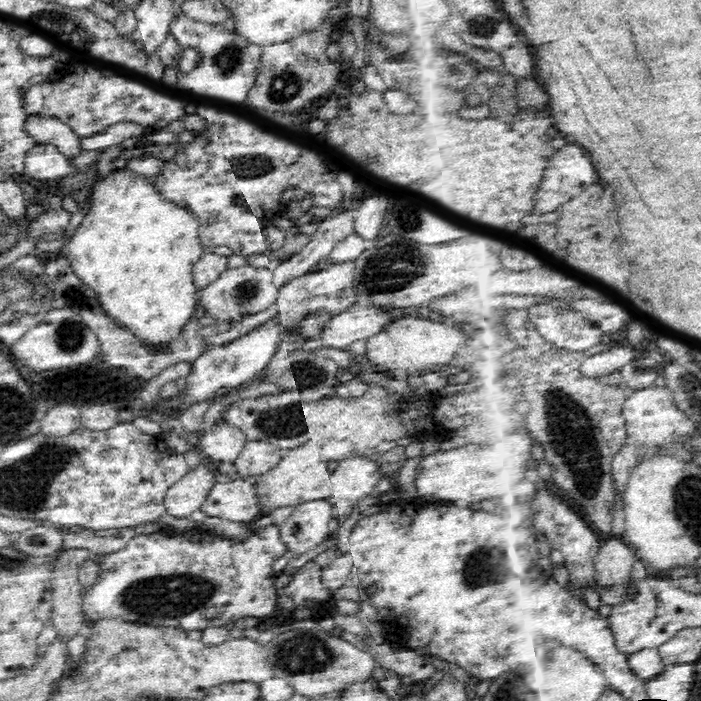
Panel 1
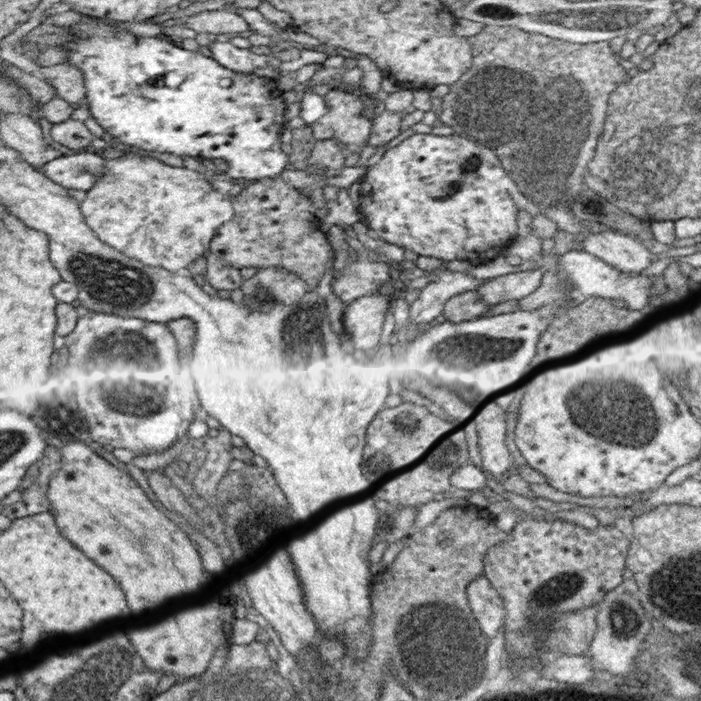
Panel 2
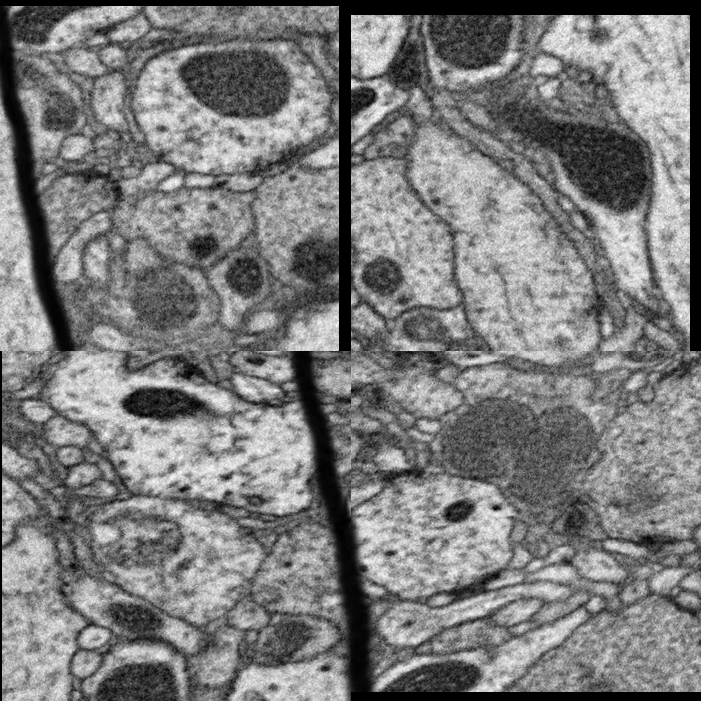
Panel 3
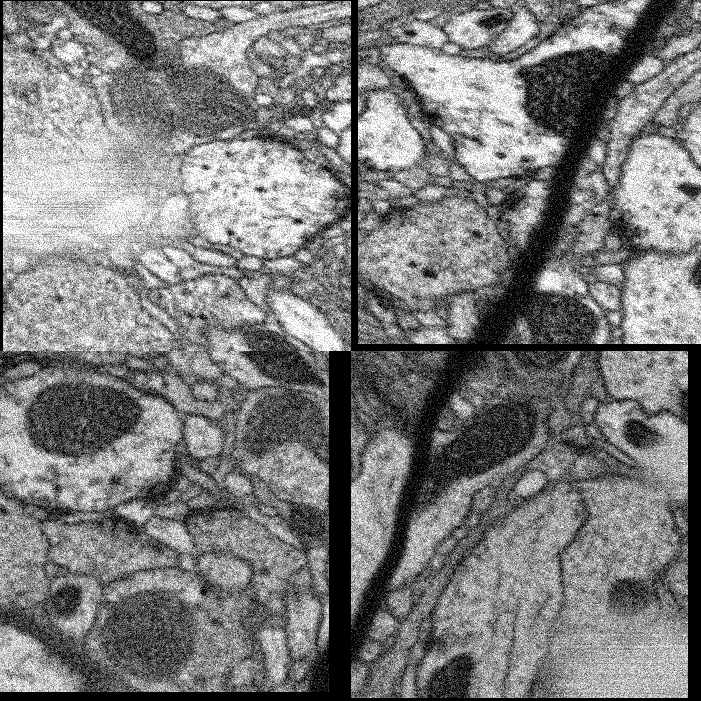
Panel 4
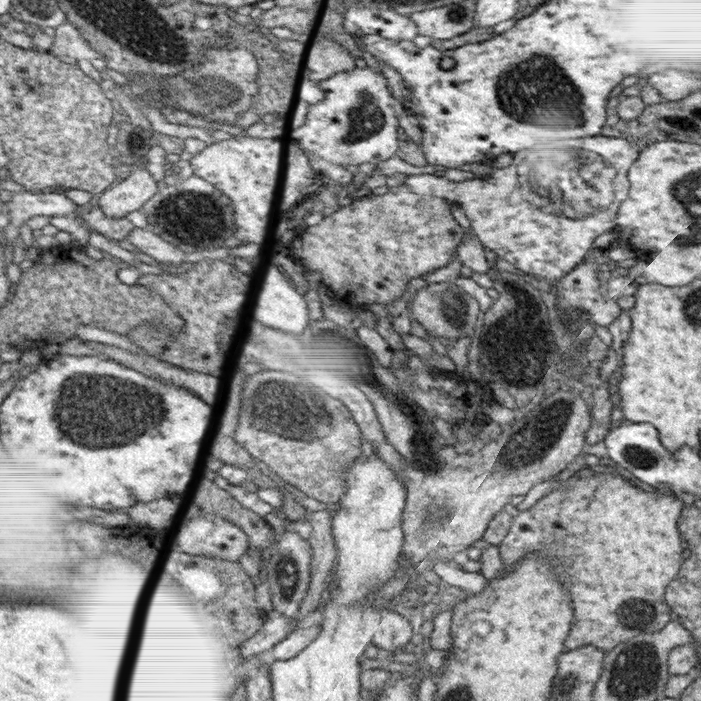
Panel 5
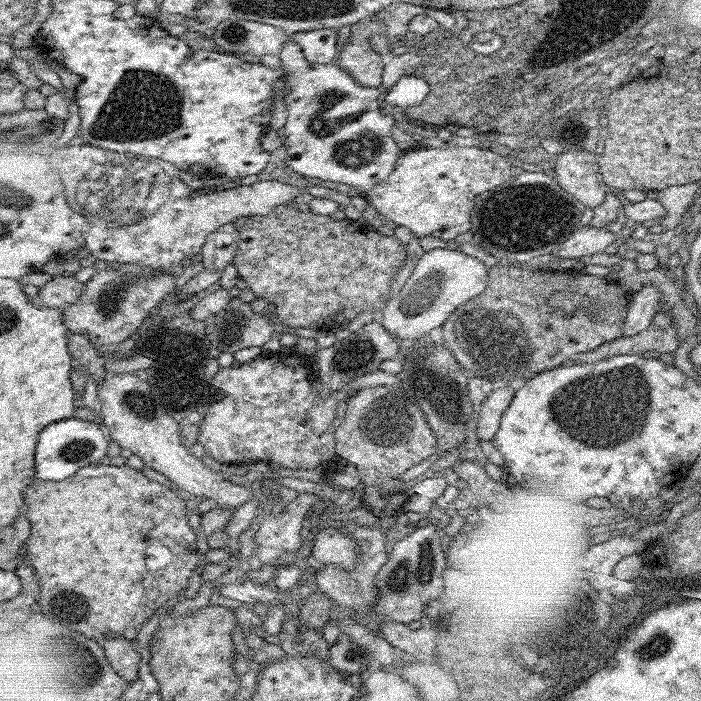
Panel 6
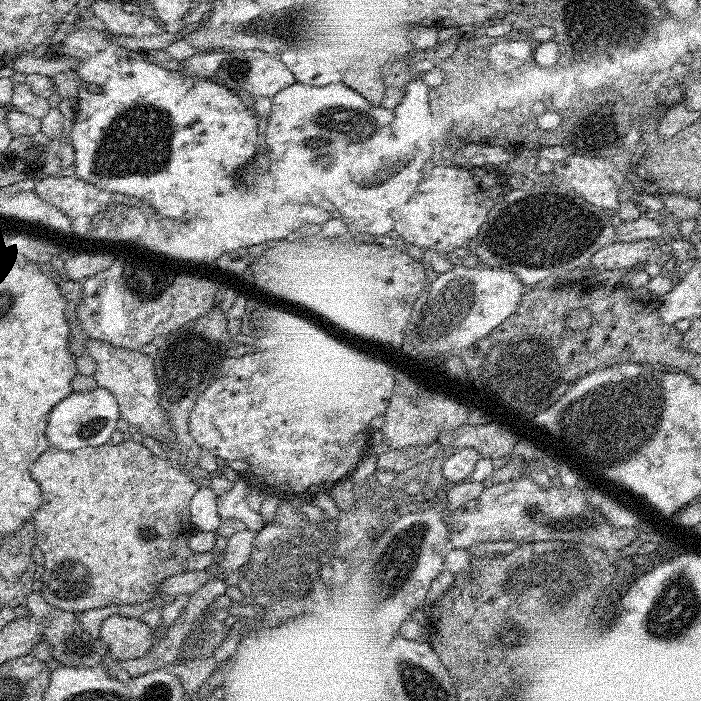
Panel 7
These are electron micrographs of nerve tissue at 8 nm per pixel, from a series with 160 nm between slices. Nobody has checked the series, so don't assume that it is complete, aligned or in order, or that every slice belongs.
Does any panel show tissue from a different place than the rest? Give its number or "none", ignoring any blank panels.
1

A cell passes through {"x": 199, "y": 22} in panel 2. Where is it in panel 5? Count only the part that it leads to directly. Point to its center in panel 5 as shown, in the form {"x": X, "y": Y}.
{"x": 438, "y": 24}

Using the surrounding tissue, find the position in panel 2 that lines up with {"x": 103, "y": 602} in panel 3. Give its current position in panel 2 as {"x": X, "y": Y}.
{"x": 84, "y": 257}

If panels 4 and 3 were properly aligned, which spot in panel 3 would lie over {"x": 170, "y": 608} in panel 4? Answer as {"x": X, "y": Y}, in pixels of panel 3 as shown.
{"x": 142, "y": 269}

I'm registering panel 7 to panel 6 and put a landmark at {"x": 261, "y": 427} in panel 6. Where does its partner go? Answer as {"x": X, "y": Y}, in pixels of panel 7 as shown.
{"x": 262, "y": 409}

